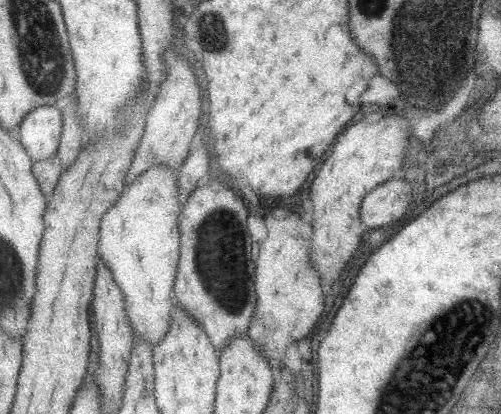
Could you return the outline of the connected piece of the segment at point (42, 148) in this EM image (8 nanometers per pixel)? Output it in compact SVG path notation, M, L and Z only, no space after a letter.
M56 104L41 105L25 117L17 136L34 162L59 155L64 133L63 111Z

